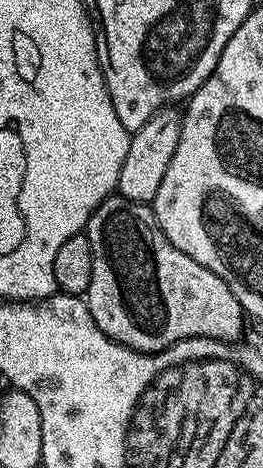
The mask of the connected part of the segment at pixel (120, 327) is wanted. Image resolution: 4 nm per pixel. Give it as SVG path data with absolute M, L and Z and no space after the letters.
M120 194L109 196L91 214L88 224L85 225L84 235L88 236L91 242L91 254L93 255L91 286L87 293L87 303L91 310L91 318L95 318L95 326L99 326L99 330L103 330L103 334L107 334L107 338L111 338L136 352L148 353L162 352L164 348L170 348L175 342L187 338L215 338L230 342L242 339L241 331L245 328L247 316L246 313L242 312L241 304L235 298L235 294L231 294L227 282L223 282L223 278L219 278L219 274L207 270L207 266L199 266L199 262L195 262L195 258L187 258L187 254L183 254L183 250L171 246L167 234L163 234L163 230L157 225L157 219L150 205L131 202Z

